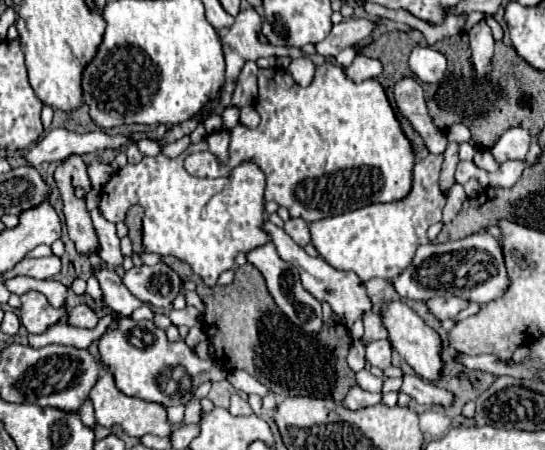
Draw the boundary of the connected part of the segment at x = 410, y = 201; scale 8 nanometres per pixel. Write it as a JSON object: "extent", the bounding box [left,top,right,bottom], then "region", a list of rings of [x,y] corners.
{"extent":[310,154,446,282],"region":[[[428,154],[424,160],[416,162],[412,170],[410,194],[402,200],[388,204],[368,204],[340,216],[312,222],[310,234],[318,254],[334,268],[356,272],[362,282],[372,278],[396,278],[410,264],[416,248],[430,242],[426,236],[428,226],[440,222],[442,218],[442,208],[446,204],[446,194],[440,188],[442,160],[442,154]]]}

